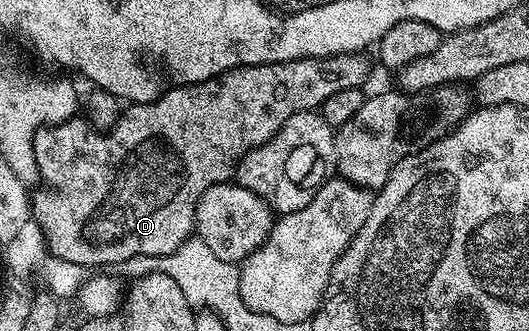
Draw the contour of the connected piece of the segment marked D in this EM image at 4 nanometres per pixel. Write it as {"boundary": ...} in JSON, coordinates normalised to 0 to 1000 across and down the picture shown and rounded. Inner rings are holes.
{"boundary":[[[688,160],[635,163],[616,175],[567,175],[548,187],[514,187],[512,193],[482,193],[480,199],[448,199],[414,227],[412,236],[393,236],[359,260],[331,260],[306,284],[289,308],[255,308],[234,323],[229,360],[212,381],[204,399],[172,387],[159,353],[140,350],[125,369],[112,369],[106,381],[81,381],[66,399],[62,414],[62,456],[66,495],[76,547],[93,559],[93,574],[78,574],[60,589],[59,613],[70,628],[70,659],[78,659],[79,680],[93,698],[93,728],[100,737],[98,776],[110,795],[125,779],[136,779],[142,810],[155,804],[183,804],[176,810],[214,810],[219,792],[244,792],[250,779],[291,779],[302,785],[319,767],[329,767],[344,737],[367,704],[372,677],[372,619],[384,580],[416,550],[435,547],[456,498],[456,480],[484,441],[505,435],[535,387],[550,350],[575,332],[599,332],[612,308],[626,302],[633,278],[656,278],[656,266],[682,266],[698,236],[698,187]]]}

